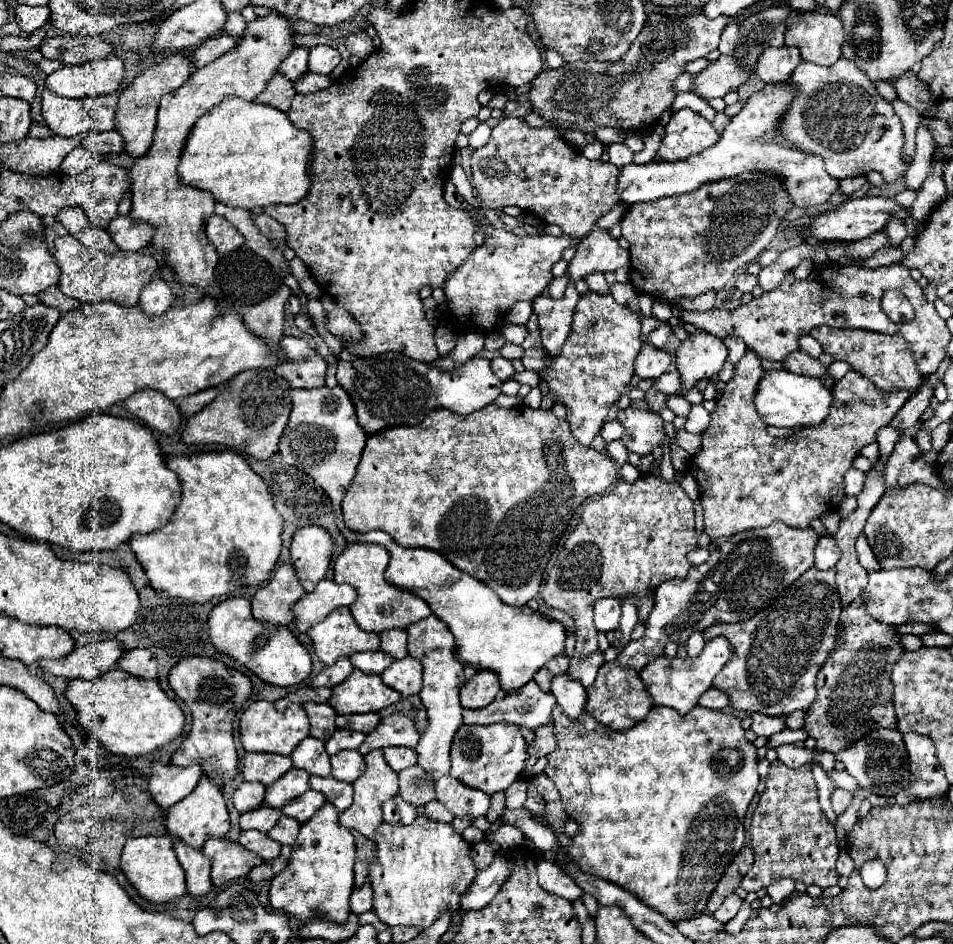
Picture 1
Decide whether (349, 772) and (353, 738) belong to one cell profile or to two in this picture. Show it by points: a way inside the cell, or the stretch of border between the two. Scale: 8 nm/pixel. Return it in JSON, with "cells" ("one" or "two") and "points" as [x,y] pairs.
{"cells":"two","points":[[331,756],[335,755],[336,753],[341,753],[345,750],[358,750]]}

